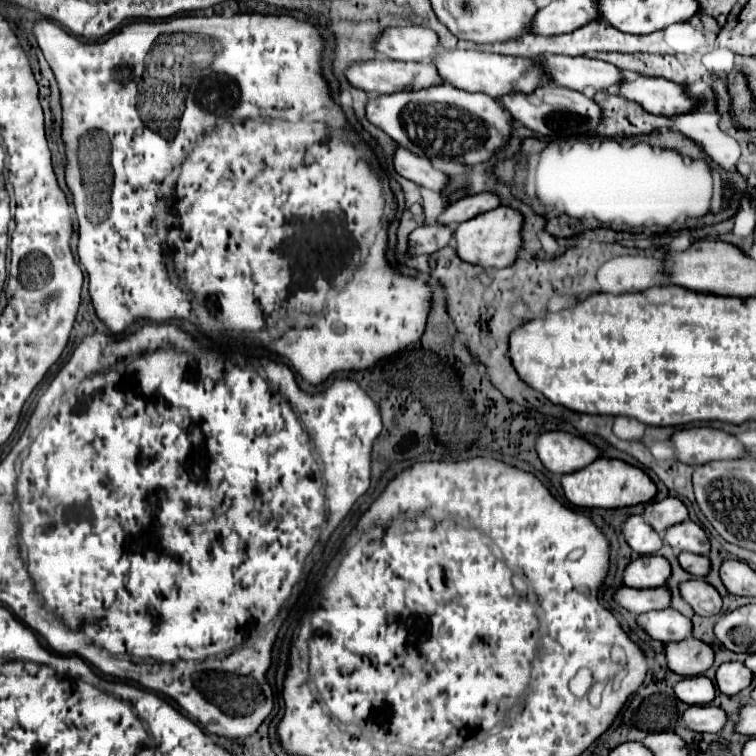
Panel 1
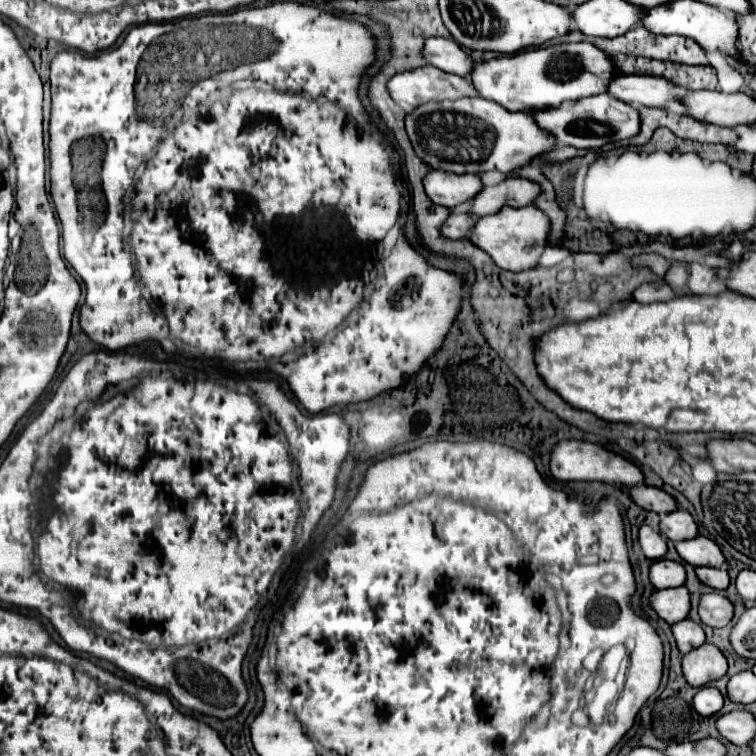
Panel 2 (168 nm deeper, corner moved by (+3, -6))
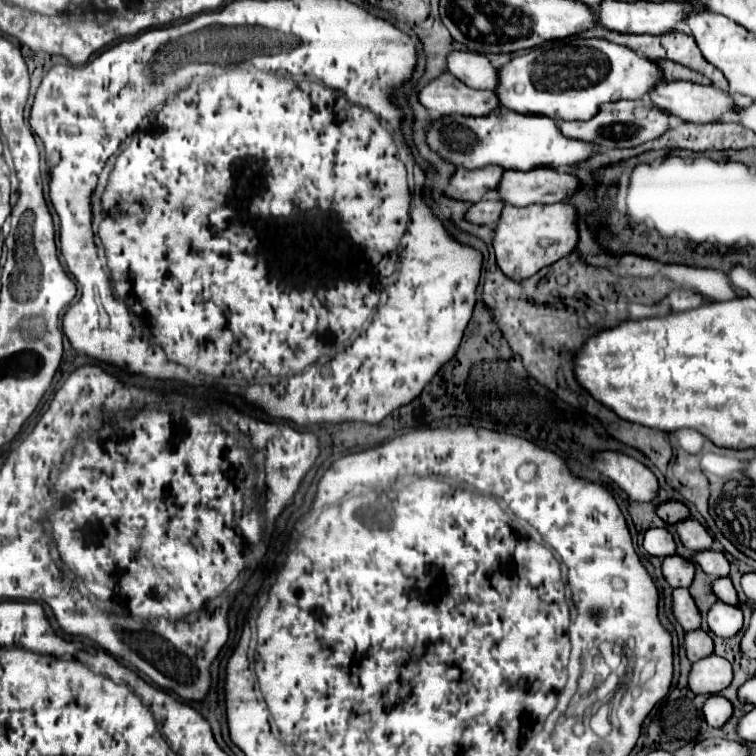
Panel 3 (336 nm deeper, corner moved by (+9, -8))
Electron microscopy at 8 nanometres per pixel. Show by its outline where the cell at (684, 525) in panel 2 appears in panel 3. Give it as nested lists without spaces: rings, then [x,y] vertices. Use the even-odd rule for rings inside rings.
[[[684,520],[684,522],[678,522],[676,524],[678,528],[678,536],[682,540],[682,544],[694,552],[700,552],[700,550],[710,550],[714,540],[712,536],[708,534],[708,530],[698,522],[698,520]]]

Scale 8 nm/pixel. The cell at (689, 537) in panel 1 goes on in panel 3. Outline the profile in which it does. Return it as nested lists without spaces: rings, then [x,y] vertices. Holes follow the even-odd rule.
[[[702,550],[696,554],[696,560],[698,564],[702,566],[702,570],[706,574],[710,574],[712,578],[724,578],[730,574],[730,568],[728,568],[728,560],[722,552],[716,552],[716,550]]]

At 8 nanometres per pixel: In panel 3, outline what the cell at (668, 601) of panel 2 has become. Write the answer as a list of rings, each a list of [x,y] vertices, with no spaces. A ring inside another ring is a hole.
[[[686,588],[674,590],[674,614],[686,632],[700,628],[702,616],[700,616],[700,612],[698,612],[698,608]]]

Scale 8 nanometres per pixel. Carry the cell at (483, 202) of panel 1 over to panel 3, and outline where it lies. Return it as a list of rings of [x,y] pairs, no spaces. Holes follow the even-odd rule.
[[[534,168],[528,172],[506,170],[498,186],[500,198],[512,206],[554,204],[572,198],[580,188],[580,178],[554,168]]]

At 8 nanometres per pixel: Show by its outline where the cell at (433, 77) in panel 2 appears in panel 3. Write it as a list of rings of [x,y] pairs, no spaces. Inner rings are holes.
[[[444,72],[432,80],[422,92],[420,102],[438,114],[466,114],[466,116],[486,116],[490,110],[500,106],[498,96],[492,90],[476,90],[462,84],[450,72]]]

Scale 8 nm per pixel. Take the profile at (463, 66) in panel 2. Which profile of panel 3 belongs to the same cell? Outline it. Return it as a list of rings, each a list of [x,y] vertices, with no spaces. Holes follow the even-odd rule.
[[[452,52],[448,56],[448,70],[470,88],[496,90],[498,86],[498,70],[482,54]]]

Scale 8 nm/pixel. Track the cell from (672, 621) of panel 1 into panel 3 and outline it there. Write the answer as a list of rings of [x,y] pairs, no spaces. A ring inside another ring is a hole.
[[[704,630],[686,632],[684,646],[686,646],[686,656],[690,662],[698,662],[698,660],[714,654],[714,642]]]

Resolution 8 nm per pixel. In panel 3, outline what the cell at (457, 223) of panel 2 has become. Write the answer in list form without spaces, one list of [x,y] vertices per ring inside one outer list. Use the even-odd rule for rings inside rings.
[[[488,198],[488,200],[480,200],[476,204],[470,206],[466,218],[474,224],[486,224],[486,226],[496,226],[498,218],[502,214],[502,208],[506,206],[506,202],[502,202],[500,198]]]

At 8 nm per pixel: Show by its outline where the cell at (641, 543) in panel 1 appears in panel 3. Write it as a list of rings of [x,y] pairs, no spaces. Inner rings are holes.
[[[650,528],[644,534],[644,550],[652,556],[672,556],[676,554],[676,540],[666,528]]]

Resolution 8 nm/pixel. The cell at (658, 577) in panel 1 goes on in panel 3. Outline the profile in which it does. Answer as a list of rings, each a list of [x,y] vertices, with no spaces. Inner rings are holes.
[[[666,556],[662,562],[664,578],[672,588],[680,588],[680,586],[688,588],[694,580],[694,570],[696,570],[694,562],[682,556]]]

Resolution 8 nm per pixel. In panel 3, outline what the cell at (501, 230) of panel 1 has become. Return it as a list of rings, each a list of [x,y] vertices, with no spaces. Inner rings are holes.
[[[546,204],[546,206],[506,206],[502,210],[500,224],[496,226],[494,252],[500,270],[512,280],[524,280],[534,276],[544,266],[554,264],[560,258],[566,258],[574,252],[578,244],[578,212],[572,204]],[[546,240],[546,244],[542,244]]]

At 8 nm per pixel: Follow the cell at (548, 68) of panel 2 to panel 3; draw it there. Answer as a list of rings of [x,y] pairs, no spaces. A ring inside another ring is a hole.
[[[570,36],[532,48],[528,54],[512,58],[500,70],[496,96],[500,104],[518,114],[540,114],[554,120],[592,118],[602,104],[618,100],[638,100],[662,82],[658,62],[634,50],[598,38]]]

